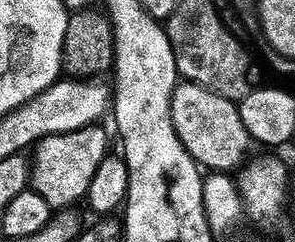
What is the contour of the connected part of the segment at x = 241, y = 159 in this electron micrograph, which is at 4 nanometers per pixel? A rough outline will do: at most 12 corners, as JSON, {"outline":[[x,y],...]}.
{"outline":[[186,81],[172,121],[206,170],[231,173],[253,140],[238,104]]}

